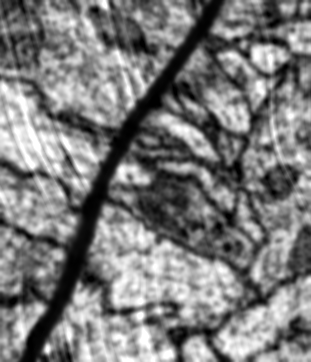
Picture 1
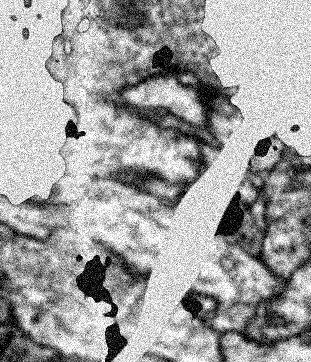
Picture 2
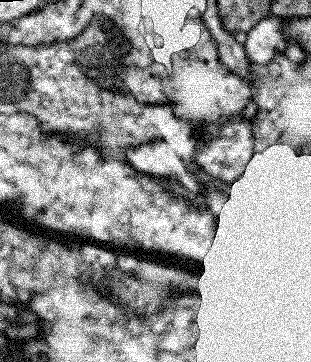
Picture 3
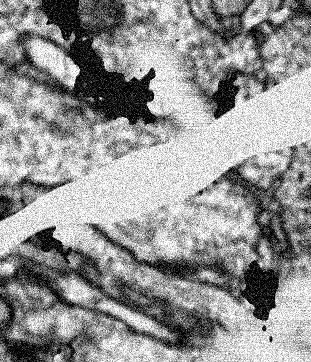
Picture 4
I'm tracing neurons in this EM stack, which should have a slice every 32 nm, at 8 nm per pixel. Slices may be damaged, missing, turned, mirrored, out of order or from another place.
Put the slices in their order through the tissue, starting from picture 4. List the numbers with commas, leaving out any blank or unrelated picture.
4, 3, 2, 1

